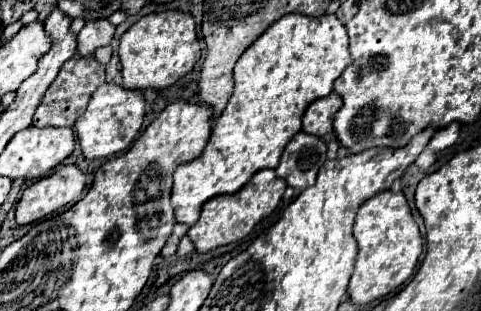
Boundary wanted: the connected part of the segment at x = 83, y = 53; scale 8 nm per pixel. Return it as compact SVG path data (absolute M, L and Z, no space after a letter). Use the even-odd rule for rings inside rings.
M106 19L104 21L88 21L84 29L78 33L78 47L76 55L78 57L90 57L98 47L110 45L110 39L114 35L114 25L110 25Z

